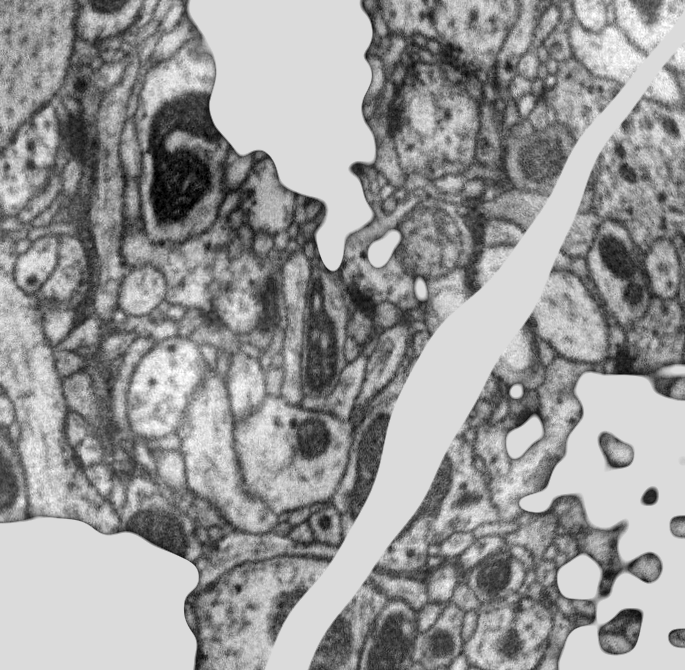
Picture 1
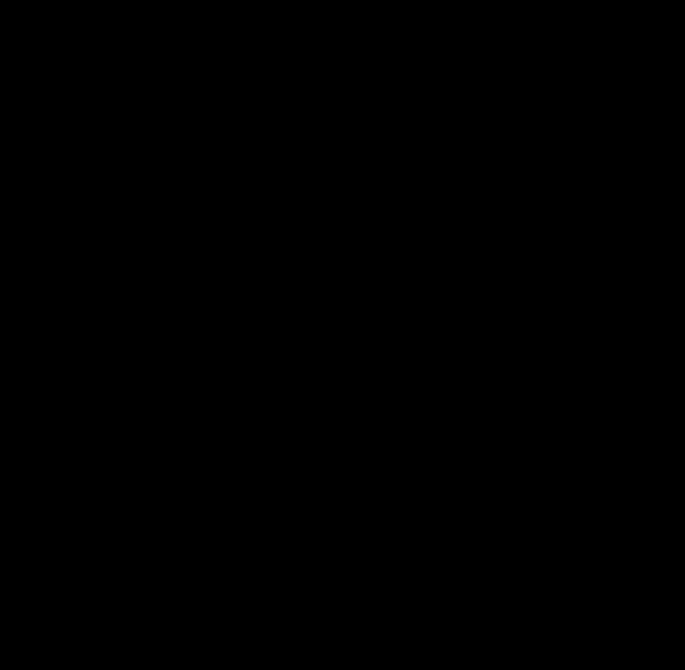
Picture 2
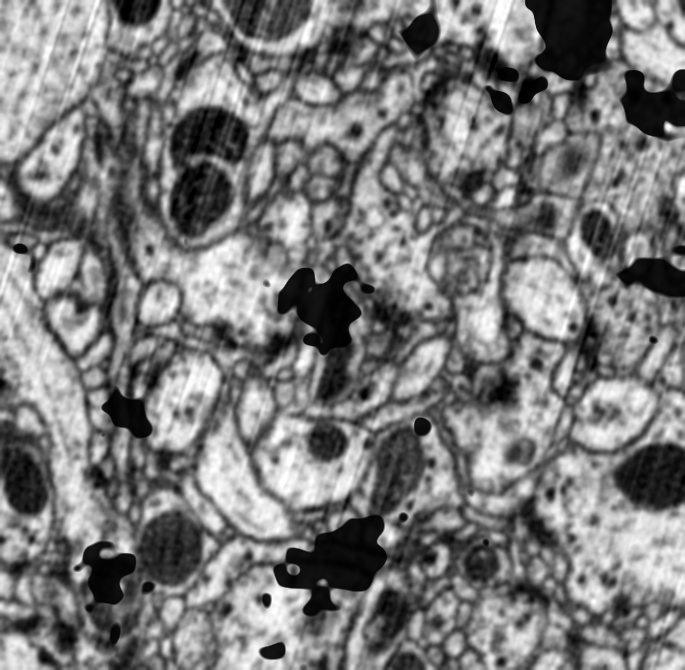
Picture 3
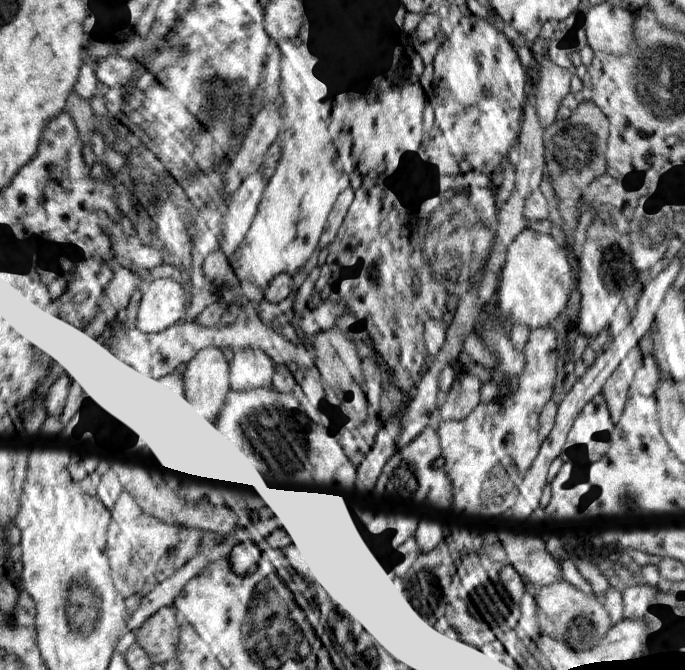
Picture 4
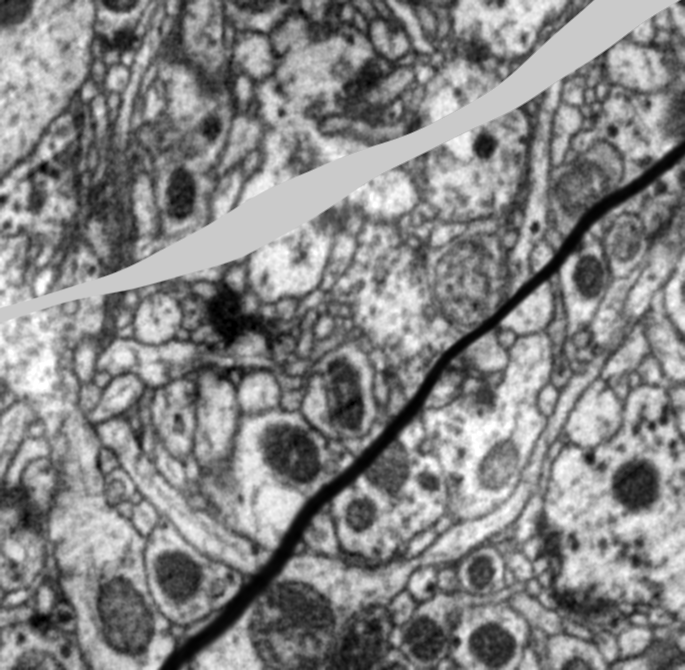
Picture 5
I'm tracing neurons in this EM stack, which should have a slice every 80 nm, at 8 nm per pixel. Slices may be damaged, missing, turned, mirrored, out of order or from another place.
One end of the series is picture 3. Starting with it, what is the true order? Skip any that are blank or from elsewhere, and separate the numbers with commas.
3, 1, 5, 4

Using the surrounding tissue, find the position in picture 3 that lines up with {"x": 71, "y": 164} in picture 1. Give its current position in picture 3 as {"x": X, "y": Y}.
{"x": 92, "y": 170}

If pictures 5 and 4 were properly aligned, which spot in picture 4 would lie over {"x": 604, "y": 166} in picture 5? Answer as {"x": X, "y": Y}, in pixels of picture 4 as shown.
{"x": 594, "y": 127}

